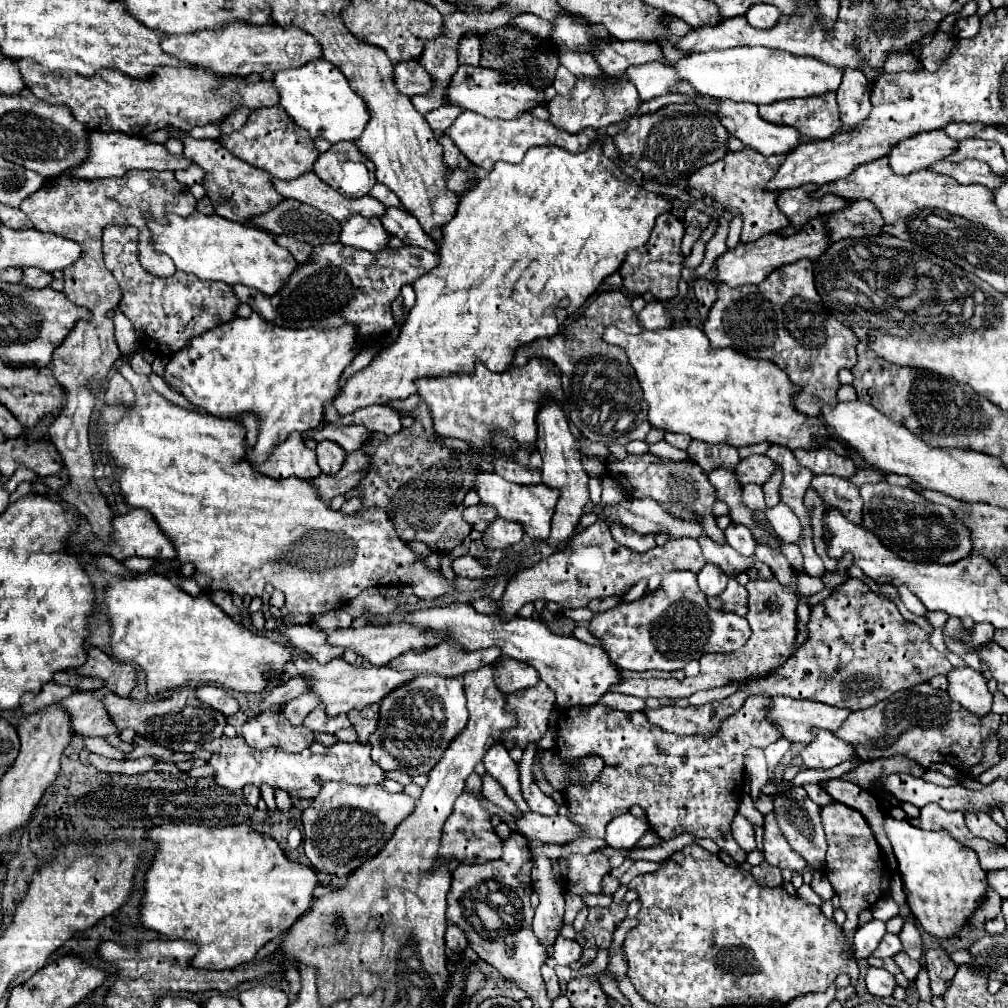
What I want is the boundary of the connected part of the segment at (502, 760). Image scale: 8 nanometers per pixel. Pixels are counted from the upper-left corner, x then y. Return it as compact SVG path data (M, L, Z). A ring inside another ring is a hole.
M493 746L487 754L485 754L485 760L483 760L485 768L487 768L487 774L491 774L499 784L501 788L505 790L505 794L515 800L517 808L521 812L527 812L529 806L525 804L525 800L521 798L521 782L519 782L519 768L517 764L511 760L509 752L505 746Z

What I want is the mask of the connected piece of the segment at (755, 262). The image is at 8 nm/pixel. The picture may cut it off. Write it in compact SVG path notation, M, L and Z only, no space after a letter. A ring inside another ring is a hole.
M811 218L811 222L807 222L799 232L795 232L793 236L761 236L759 240L751 242L751 244L739 244L735 250L727 250L723 256L717 258L717 268L719 268L719 282L725 282L729 286L743 286L743 284L759 284L763 278L767 278L775 268L789 264L789 262L797 262L801 258L809 258L815 260L823 254L823 250L829 246L829 238L827 232L823 228L823 222L817 218Z

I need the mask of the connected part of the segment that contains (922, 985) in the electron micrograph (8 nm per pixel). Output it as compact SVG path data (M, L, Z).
M922 967L914 980L919 998L925 1002L931 1002L932 992L928 977L928 970Z

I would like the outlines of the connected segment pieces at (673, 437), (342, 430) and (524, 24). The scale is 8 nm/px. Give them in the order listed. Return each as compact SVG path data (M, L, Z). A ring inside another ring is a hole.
M671 432L665 434L665 440L667 440L671 446L681 448L681 450L687 450L687 446L689 446L689 442L691 442L689 436L683 436L683 434L671 434Z
M325 424L321 430L309 430L305 432L307 440L331 440L337 442L345 452L355 452L361 448L363 440L369 438L369 430L363 426L337 426L337 424Z
M519 14L507 26L515 26L515 28L521 28L521 30L531 32L535 36L543 36L543 38L551 36L551 22L547 22L535 14Z

